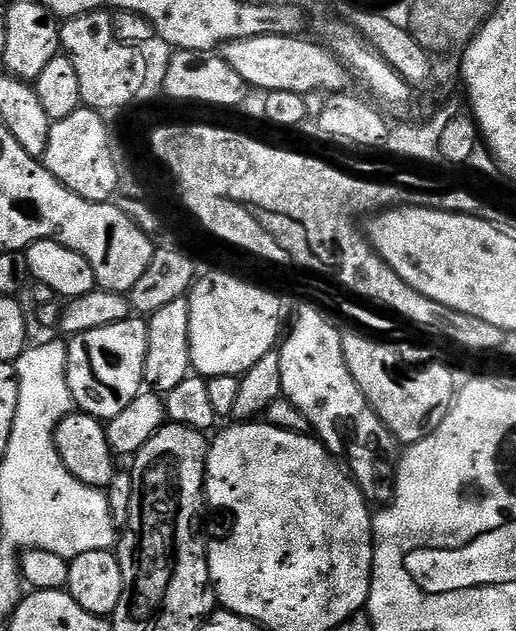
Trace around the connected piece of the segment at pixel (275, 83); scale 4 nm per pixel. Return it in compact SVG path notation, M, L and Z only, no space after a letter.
M298 35L293 36L258 36L257 38L245 38L244 40L231 40L222 45L221 55L224 60L241 74L241 78L252 89L263 88L264 93L269 92L293 92L297 96L306 96L309 92L322 92L324 94L334 94L342 92L348 87L349 73L342 64L339 63L335 53L328 50L322 43L314 44L311 40L299 40Z

